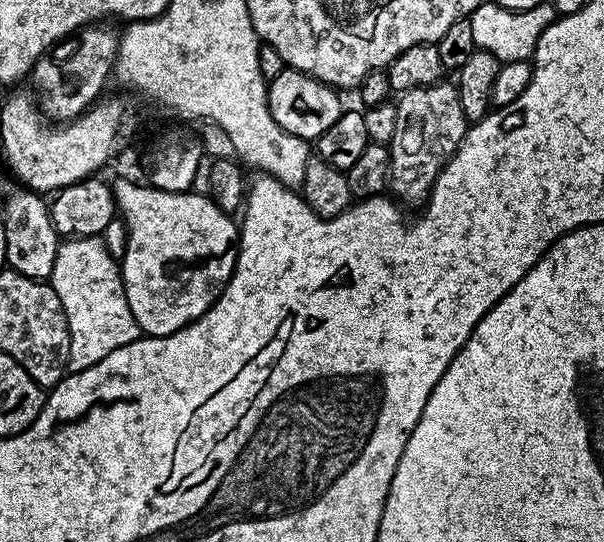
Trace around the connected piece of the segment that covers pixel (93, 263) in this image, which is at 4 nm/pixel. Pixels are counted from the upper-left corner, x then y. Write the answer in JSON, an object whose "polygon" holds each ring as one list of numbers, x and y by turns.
{"polygon":[[88,236,85,240,68,238,61,242,54,258,54,270,50,283,58,294,58,302,62,302,62,310,66,310,66,322,70,330,69,373,86,370,102,362,106,354,114,354,114,350,141,339,142,333,138,322,126,302,121,265,106,250,103,239]]}

